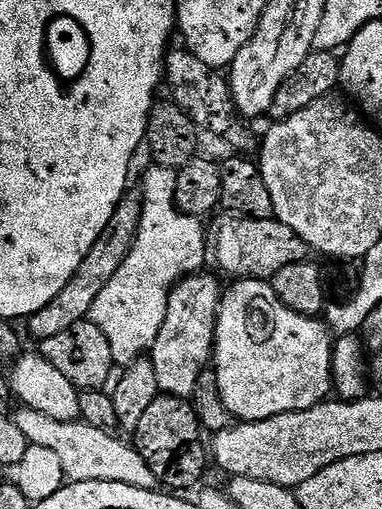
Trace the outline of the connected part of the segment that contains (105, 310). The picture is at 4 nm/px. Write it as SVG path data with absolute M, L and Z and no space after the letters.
M151 166L144 174L143 209L135 244L121 270L109 278L109 286L93 302L89 319L109 338L116 366L130 366L150 353L157 334L161 334L172 290L183 277L202 273L203 263L209 260L209 236L203 233L204 221L180 212L175 205L176 190L176 169Z

